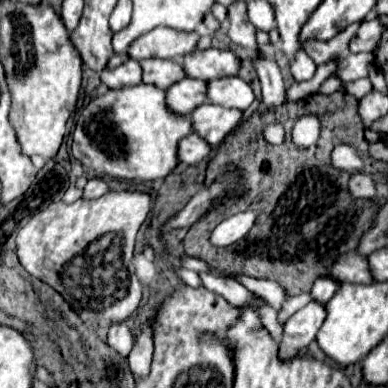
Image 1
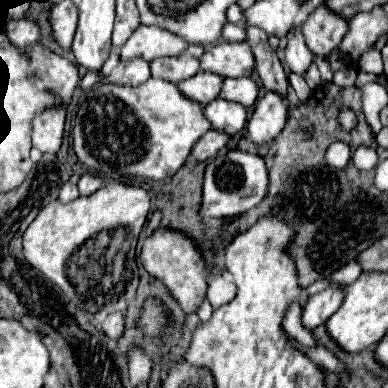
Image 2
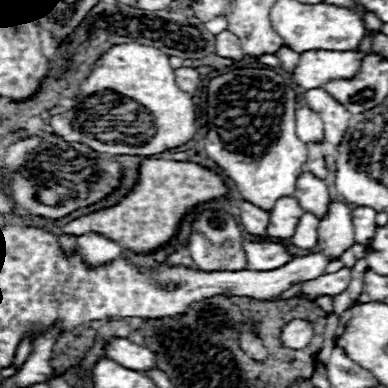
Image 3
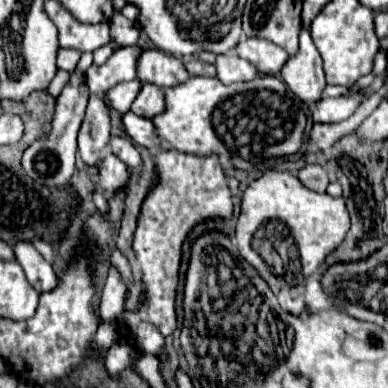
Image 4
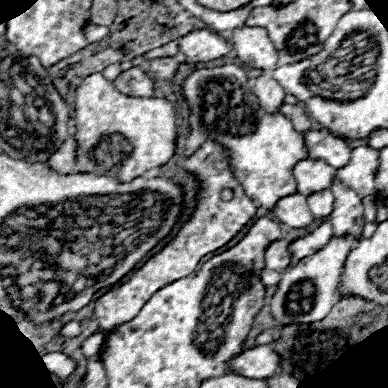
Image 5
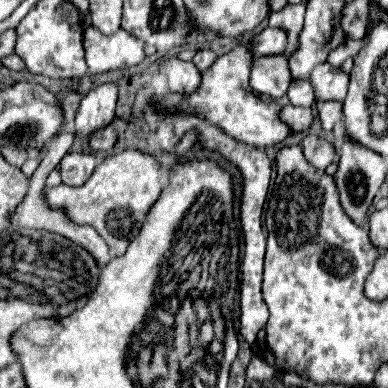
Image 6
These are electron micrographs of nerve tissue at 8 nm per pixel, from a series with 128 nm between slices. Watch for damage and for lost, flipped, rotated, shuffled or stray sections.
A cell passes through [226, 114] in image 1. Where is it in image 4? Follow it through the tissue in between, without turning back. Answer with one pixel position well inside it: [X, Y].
[150, 102]

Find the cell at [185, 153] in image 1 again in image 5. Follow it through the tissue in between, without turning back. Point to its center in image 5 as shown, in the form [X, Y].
[292, 211]

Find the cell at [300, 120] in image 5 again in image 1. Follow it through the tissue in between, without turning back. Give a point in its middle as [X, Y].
[162, 73]

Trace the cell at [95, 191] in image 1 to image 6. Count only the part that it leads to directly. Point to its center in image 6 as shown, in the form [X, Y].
[76, 168]

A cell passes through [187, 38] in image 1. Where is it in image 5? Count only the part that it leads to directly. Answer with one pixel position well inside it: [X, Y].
[253, 46]

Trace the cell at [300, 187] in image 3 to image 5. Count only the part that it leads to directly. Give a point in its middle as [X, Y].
[332, 150]

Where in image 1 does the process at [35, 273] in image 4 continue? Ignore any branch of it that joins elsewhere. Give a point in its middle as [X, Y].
[299, 332]

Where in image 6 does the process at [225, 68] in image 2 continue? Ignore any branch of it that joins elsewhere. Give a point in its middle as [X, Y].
[330, 84]

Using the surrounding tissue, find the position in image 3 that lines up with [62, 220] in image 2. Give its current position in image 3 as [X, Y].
[146, 68]

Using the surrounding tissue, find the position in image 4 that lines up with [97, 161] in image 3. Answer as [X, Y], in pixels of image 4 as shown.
[242, 284]

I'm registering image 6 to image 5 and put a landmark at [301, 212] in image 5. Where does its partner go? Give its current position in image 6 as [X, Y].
[286, 111]

